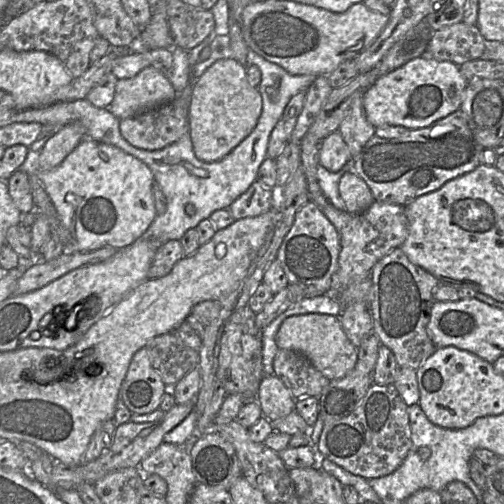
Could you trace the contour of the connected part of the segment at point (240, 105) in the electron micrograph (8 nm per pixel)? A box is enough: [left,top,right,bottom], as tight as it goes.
[189,58,262,163]

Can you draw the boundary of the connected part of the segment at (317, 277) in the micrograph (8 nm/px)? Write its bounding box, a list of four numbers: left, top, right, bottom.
[276,200,340,298]

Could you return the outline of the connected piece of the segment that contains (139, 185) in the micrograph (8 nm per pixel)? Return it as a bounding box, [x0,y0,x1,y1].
[37,137,157,253]

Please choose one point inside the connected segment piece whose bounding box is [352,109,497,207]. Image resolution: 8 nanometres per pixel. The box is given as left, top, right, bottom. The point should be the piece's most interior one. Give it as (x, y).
(398, 171)

